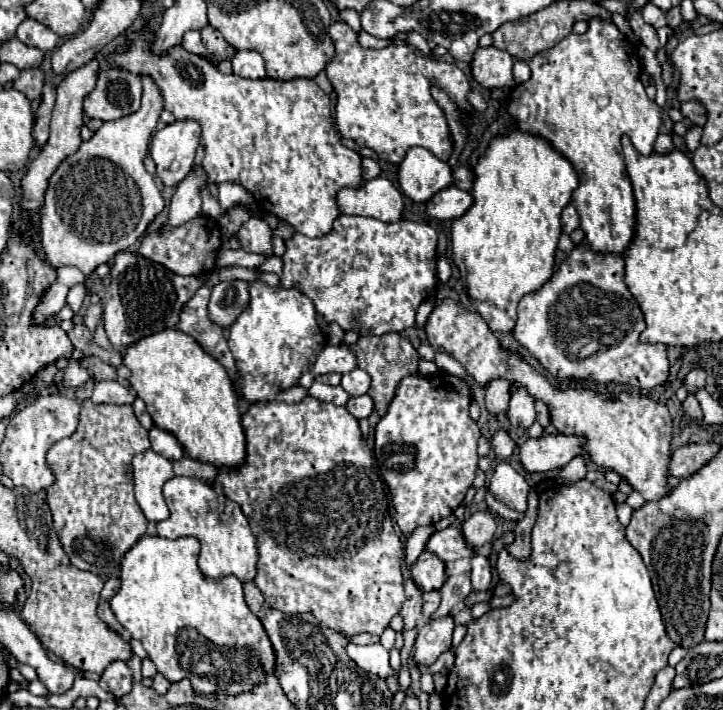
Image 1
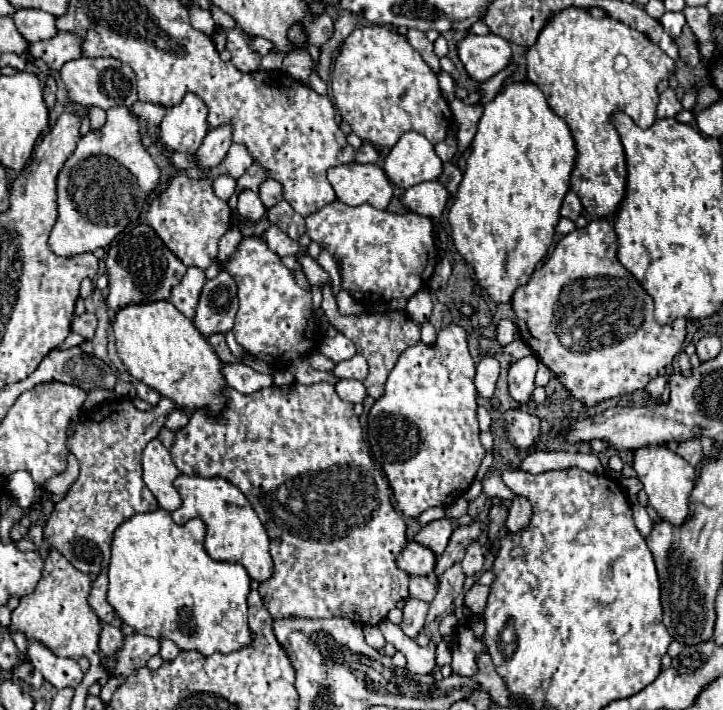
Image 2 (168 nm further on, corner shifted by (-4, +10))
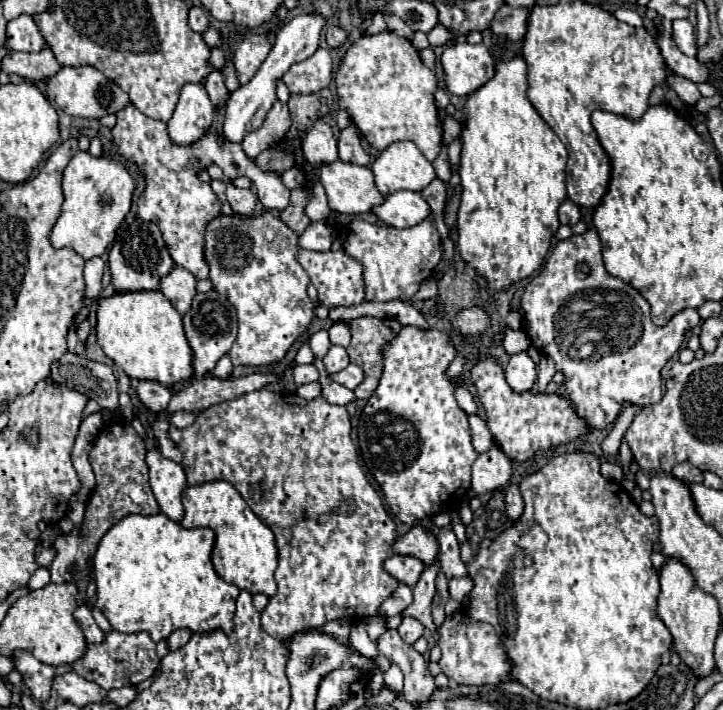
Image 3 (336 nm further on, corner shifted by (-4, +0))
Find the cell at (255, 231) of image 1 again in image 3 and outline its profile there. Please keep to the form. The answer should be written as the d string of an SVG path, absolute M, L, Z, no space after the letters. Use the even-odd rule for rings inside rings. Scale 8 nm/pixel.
M228 183L226 199L228 199L232 211L240 217L252 217L254 209L258 205L258 197L250 189L236 189L232 183Z

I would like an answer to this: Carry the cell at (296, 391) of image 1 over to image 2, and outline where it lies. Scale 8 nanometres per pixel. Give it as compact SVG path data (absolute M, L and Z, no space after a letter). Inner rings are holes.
M222 363L222 375L228 387L244 395L250 395L258 389L273 385L272 375L262 375L244 363Z

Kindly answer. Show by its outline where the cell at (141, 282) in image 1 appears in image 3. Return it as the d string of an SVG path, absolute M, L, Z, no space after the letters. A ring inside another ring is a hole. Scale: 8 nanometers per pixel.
M136 219L134 223L126 225L120 235L116 237L110 253L108 265L112 273L112 287L114 293L136 293L136 291L158 291L160 279L166 277L174 269L174 261L162 241L160 229L154 223L146 223Z

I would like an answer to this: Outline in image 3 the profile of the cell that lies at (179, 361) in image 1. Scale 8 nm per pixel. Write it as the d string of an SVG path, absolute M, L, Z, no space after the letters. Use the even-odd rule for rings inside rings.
M160 291L110 295L98 301L98 345L130 379L158 381L166 389L192 381L192 347L186 339L182 315Z

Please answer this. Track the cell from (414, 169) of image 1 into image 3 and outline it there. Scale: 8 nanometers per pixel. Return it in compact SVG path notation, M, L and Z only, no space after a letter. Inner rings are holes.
M412 141L392 143L372 163L372 173L382 195L390 195L402 189L422 191L436 179L432 163Z

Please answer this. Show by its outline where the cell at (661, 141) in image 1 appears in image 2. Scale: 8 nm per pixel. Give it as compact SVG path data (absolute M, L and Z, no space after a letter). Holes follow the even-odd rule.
M666 89L660 95L660 103L658 103L658 117L676 117L680 111L684 111L680 99L676 97L674 89Z

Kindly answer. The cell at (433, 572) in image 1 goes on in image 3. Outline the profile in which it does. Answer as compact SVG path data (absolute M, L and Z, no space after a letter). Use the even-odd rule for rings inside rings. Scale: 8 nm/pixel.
M394 555L386 559L384 567L394 579L398 579L400 583L406 583L408 587L414 587L424 571L424 563L410 555Z

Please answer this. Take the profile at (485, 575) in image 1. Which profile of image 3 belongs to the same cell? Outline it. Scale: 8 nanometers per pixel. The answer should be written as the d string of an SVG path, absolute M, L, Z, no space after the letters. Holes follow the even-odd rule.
M440 529L438 533L440 541L440 555L438 559L442 561L442 571L452 577L468 577L468 565L460 559L460 543L452 529Z

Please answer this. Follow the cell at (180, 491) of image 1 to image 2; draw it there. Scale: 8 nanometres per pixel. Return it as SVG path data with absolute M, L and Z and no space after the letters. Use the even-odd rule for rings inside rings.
M178 475L174 481L174 487L178 489L182 497L182 505L172 513L172 519L182 525L188 519L200 517L206 523L206 551L214 561L232 561L244 565L248 575L262 583L272 577L272 557L268 551L268 533L258 519L256 511L252 509L246 495L232 485L230 481L222 477L190 477L190 475Z

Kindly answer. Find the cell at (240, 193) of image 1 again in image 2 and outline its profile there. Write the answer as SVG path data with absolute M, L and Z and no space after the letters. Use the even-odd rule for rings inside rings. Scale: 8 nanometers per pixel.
M234 143L224 159L224 165L228 169L228 175L238 179L244 175L244 171L252 165L252 157L248 153L248 149L242 143Z

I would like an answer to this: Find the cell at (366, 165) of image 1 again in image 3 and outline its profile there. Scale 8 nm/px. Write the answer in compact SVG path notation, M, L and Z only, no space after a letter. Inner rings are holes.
M354 125L346 127L338 137L338 153L344 163L354 163L366 167L370 163L370 155L360 145L360 135Z

